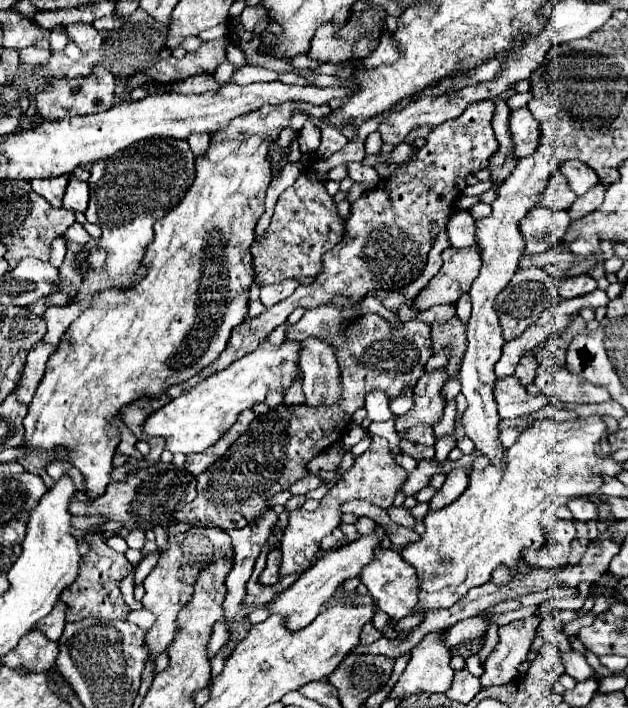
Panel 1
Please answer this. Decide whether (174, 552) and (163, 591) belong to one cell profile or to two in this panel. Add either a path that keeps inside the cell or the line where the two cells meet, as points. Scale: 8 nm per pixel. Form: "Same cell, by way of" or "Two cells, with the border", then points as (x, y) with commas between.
Same cell, by way of (171, 573)

